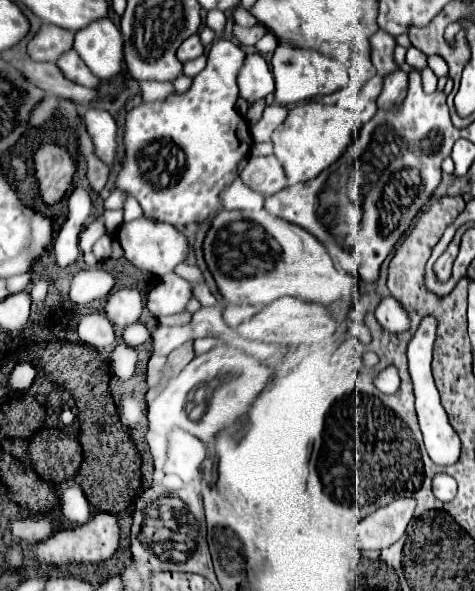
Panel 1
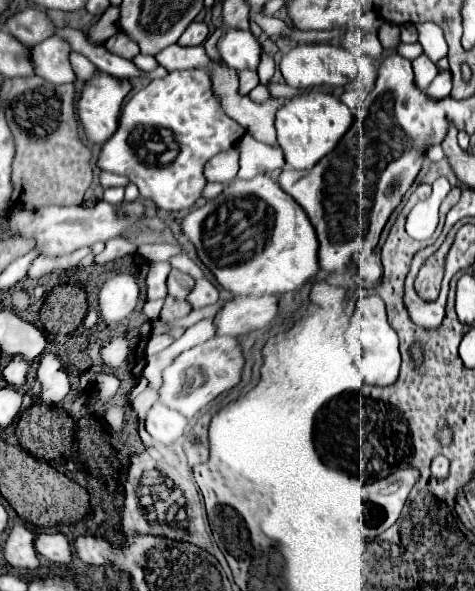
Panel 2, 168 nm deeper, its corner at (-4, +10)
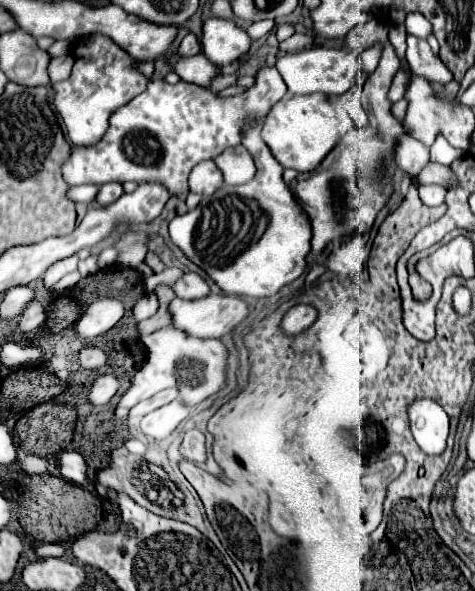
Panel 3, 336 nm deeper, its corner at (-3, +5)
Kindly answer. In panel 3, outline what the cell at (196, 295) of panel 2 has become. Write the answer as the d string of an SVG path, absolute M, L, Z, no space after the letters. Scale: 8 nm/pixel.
M185 271L181 279L175 281L173 291L177 293L177 297L181 299L201 299L205 295L209 295L209 285L193 271Z

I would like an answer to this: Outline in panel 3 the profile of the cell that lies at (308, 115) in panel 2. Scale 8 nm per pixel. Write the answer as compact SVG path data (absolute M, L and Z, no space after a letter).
M289 95L275 103L261 127L261 137L271 149L273 157L285 169L297 169L301 173L313 171L325 155L337 145L339 141L339 121L331 101L325 95Z

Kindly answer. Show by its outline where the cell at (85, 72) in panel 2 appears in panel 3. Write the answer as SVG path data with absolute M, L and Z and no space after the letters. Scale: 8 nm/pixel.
M61 55L61 57L55 57L49 61L49 67L47 67L47 73L49 73L49 81L51 83L57 83L57 81L63 81L71 75L71 67L73 67L73 57L71 55Z

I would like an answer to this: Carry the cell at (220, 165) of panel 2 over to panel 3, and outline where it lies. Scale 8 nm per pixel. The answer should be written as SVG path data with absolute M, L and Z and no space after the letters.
M203 161L189 173L189 191L199 193L203 197L213 195L221 185L223 185L223 175L213 161Z

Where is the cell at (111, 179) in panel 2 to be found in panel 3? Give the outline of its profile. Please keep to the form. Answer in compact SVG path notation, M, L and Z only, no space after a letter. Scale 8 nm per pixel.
M79 185L79 187L71 187L67 191L67 197L71 197L71 201L75 203L91 203L97 191L99 191L97 185Z

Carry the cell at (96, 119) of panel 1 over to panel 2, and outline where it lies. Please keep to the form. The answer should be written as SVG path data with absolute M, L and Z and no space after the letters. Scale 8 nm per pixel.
M96 72L78 100L78 116L88 142L106 142L116 126L124 96L130 92L130 82L112 78L106 72Z

